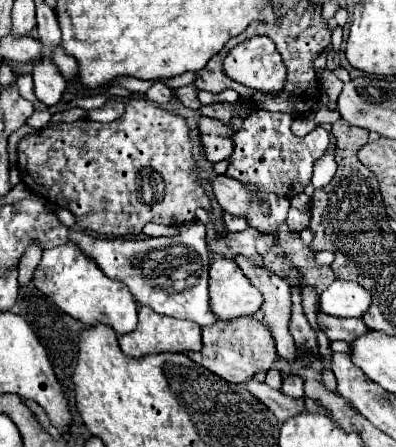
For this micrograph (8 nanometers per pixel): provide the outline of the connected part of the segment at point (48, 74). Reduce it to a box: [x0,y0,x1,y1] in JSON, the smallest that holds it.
[33,57,67,107]

